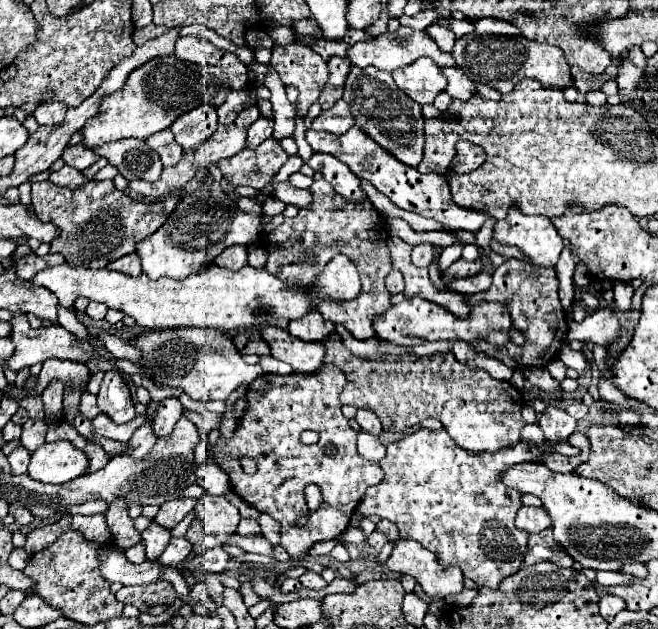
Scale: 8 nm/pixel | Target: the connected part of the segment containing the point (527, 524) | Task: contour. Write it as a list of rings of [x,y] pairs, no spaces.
[[[522,505],[516,513],[516,525],[522,531],[538,533],[538,531],[550,527],[550,517],[548,517],[544,507],[526,507],[526,505]]]

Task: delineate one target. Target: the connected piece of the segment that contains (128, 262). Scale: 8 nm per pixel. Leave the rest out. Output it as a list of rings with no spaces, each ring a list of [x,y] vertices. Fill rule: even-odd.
[[[130,253],[130,255],[124,255],[116,261],[112,261],[108,265],[108,269],[112,271],[120,271],[120,273],[126,273],[126,275],[140,275],[142,269],[140,269],[140,257],[136,253]]]

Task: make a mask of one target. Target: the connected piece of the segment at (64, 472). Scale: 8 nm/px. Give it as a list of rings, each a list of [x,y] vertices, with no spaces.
[[[70,441],[44,443],[38,451],[32,453],[28,475],[44,483],[66,483],[74,477],[80,477],[88,469],[88,455],[76,449]]]

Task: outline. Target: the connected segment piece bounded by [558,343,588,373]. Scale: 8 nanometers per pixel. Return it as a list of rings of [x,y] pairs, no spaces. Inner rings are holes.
[[[566,343],[560,347],[558,357],[560,357],[560,359],[566,363],[566,367],[576,369],[578,373],[584,373],[584,371],[586,371],[586,367],[588,367],[586,359],[582,357],[582,351],[572,351],[572,349],[570,349]]]

